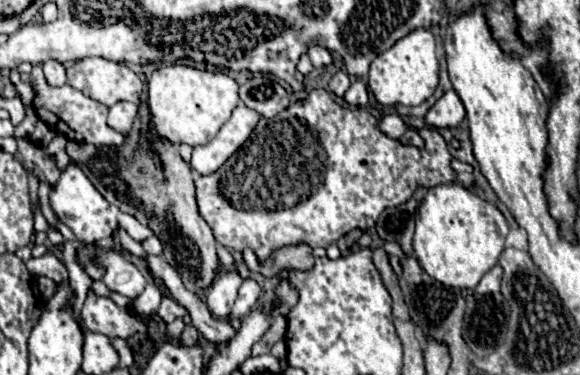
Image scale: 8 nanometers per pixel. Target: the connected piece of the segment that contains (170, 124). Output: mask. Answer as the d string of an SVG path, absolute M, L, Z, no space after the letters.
M182 64L158 68L148 80L148 108L154 130L172 144L208 144L238 106L238 84L228 74L214 74Z

